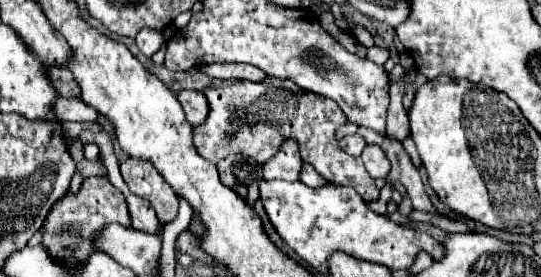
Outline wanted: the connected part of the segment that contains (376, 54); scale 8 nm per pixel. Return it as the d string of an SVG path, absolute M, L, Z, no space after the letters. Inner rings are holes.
M373 45L369 51L367 51L367 59L371 59L373 63L377 65L384 65L385 61L389 59L389 51L387 49L381 49L377 45Z

